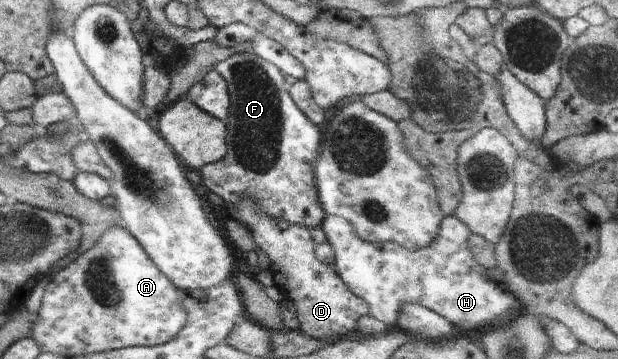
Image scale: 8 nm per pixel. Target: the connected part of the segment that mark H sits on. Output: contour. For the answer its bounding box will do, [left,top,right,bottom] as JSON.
[320,214,517,330]

